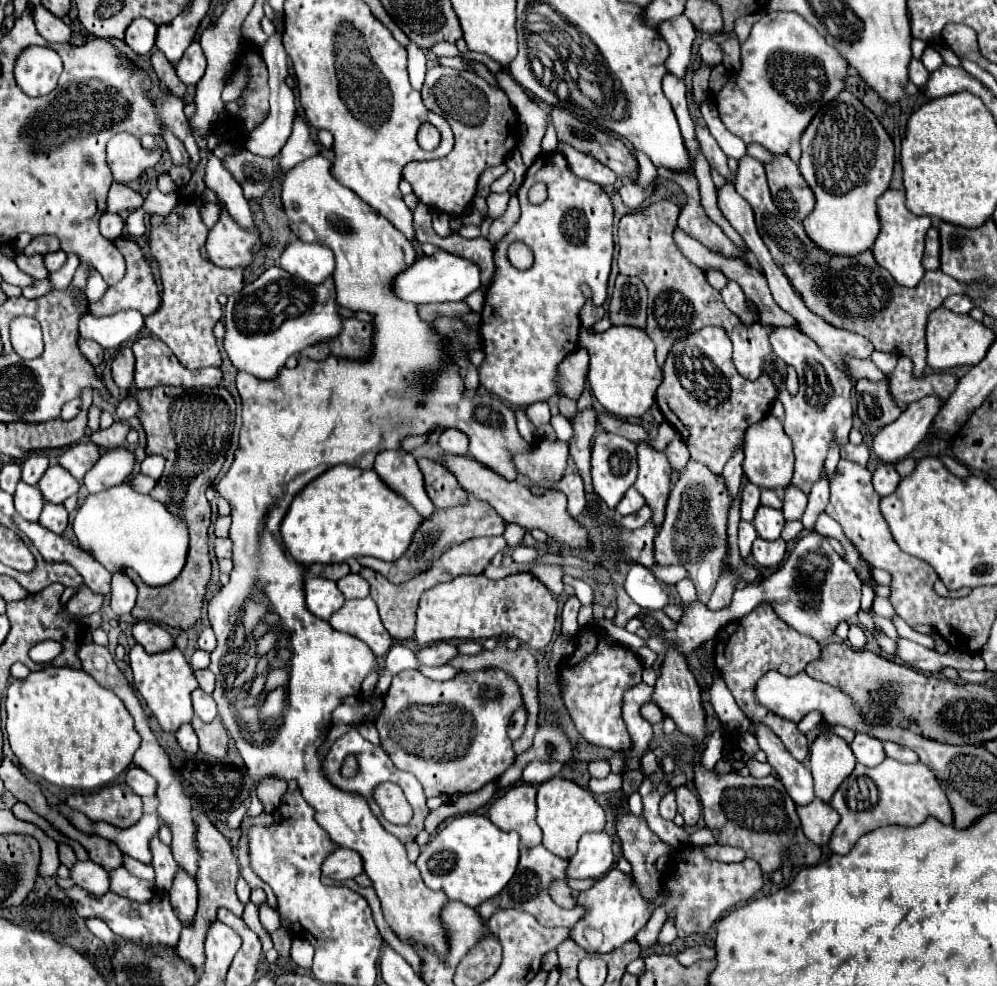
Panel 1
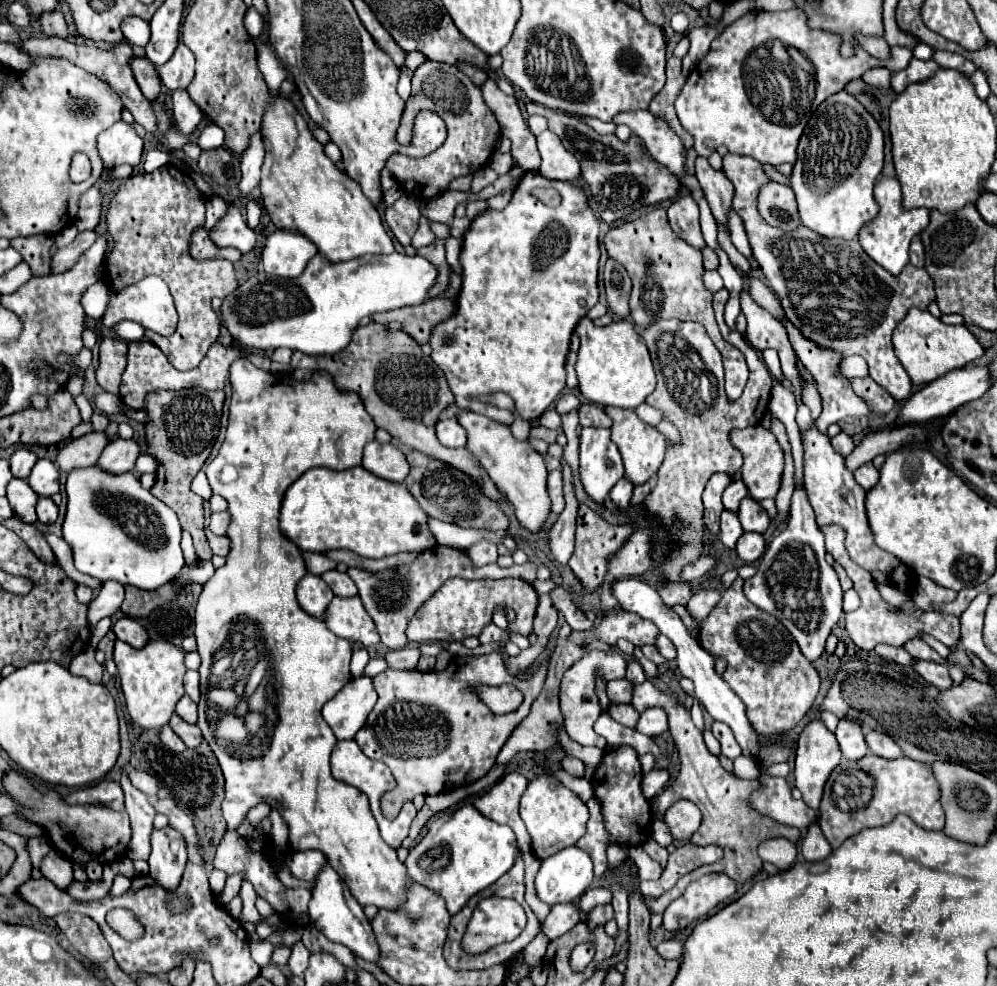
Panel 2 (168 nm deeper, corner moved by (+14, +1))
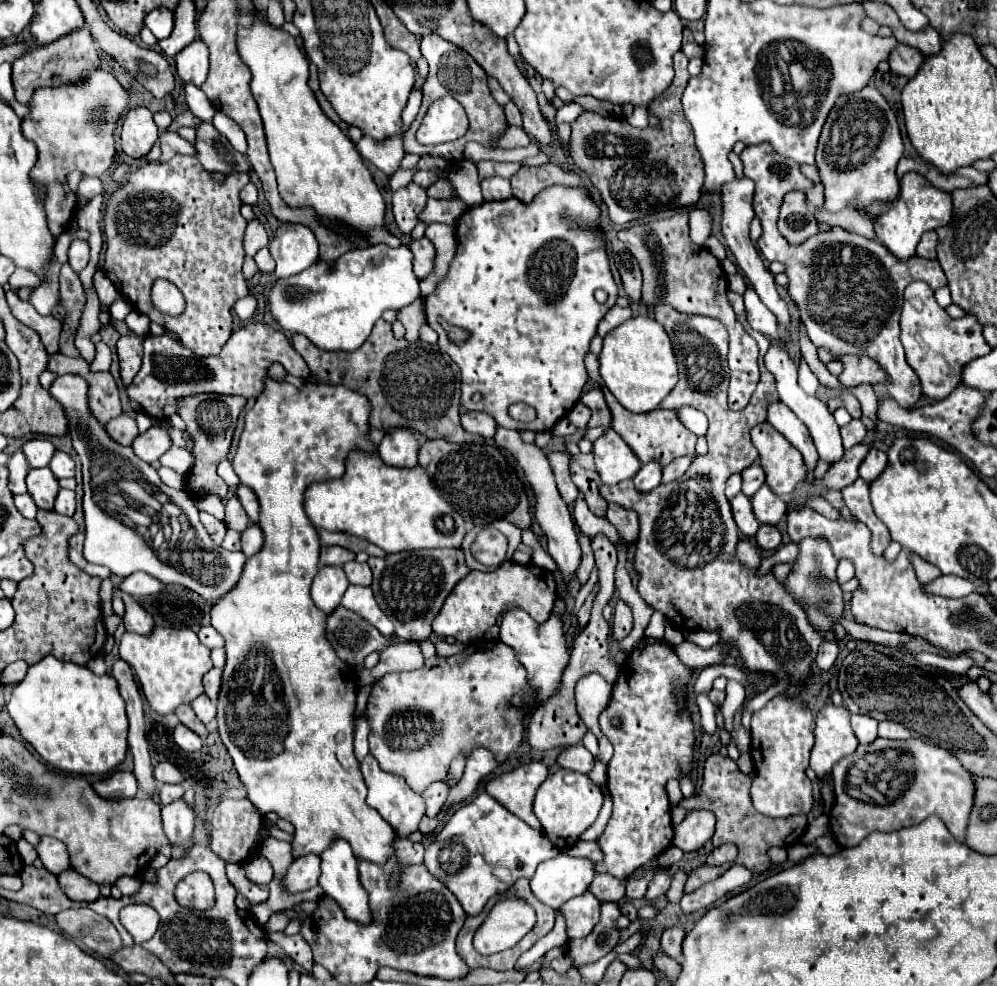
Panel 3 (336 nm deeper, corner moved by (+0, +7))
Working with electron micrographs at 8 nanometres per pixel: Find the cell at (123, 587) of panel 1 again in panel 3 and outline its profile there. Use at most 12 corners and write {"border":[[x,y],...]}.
{"border":[[145,572],[127,576],[121,586],[131,596],[149,596],[163,584]]}

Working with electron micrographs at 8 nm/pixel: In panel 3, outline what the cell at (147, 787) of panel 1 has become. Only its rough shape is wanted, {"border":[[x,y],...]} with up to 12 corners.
{"border":[[171,762],[155,766],[161,784],[183,782],[183,772]]}

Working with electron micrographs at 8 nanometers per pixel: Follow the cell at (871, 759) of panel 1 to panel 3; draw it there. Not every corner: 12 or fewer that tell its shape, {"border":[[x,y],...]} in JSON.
{"border":[[851,716],[851,726],[861,744],[877,738],[877,720]]}

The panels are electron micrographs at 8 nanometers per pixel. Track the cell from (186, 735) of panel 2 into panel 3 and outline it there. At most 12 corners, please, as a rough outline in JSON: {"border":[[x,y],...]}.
{"border":[[189,704],[175,710],[179,722],[201,738],[207,738],[205,724]]}

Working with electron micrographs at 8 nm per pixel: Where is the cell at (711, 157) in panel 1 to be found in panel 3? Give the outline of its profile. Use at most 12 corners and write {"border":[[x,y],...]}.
{"border":[[753,182],[721,186],[723,236],[761,302],[789,328],[787,302],[749,240]]}

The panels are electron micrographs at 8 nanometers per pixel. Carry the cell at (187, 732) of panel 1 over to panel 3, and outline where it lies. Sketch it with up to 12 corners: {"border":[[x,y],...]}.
{"border":[[183,724],[175,728],[173,740],[181,750],[201,750],[201,738]]}

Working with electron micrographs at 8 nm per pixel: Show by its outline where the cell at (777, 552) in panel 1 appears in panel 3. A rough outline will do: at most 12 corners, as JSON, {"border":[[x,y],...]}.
{"border":[[761,526],[755,534],[763,550],[777,550],[781,534],[775,526]]}

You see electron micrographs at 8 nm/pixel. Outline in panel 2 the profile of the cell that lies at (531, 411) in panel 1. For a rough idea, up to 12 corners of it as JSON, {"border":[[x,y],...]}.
{"border":[[516,416],[510,427],[514,438],[527,440],[531,423]]}

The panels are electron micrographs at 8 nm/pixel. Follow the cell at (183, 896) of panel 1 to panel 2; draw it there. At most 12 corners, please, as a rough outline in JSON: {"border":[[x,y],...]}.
{"border":[[167,826],[153,830],[149,876],[163,890],[179,886],[185,840]]}

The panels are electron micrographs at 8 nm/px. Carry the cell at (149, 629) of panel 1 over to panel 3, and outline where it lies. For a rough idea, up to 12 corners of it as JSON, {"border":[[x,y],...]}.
{"border":[[123,594],[125,628],[147,636],[153,618],[133,596]]}

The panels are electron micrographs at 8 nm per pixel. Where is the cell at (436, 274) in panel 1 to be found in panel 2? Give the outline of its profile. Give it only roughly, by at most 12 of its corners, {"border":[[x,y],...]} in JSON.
{"border":[[317,254],[299,278],[265,272],[223,298],[245,348],[311,356],[363,316],[423,304],[419,254]]}

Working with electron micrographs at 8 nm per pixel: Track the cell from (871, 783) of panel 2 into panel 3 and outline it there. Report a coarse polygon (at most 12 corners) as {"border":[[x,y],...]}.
{"border":[[877,738],[833,768],[833,838],[939,816],[965,830],[975,780],[945,748]]}

